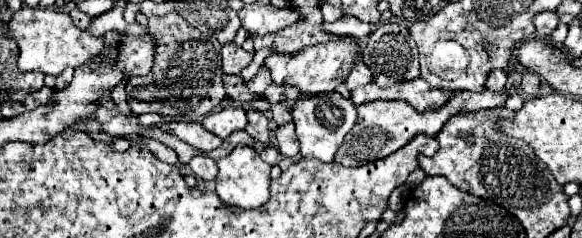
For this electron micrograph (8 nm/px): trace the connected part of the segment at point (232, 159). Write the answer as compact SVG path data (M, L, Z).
M236 146L228 156L220 158L216 176L216 194L228 206L242 210L260 208L270 198L270 166L250 146Z

